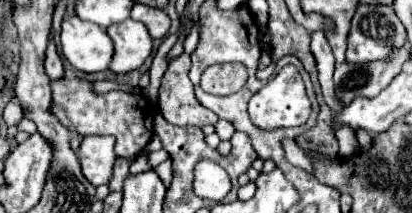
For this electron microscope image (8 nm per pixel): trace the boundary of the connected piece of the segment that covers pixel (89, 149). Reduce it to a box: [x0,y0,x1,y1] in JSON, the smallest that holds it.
[78,137,116,185]

